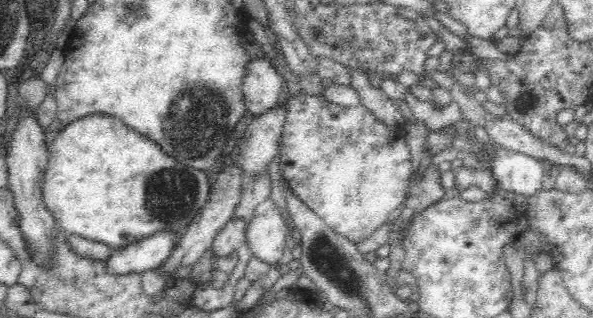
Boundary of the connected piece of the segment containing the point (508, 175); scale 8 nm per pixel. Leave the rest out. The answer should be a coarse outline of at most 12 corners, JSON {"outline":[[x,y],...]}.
{"outline":[[500,147],[492,168],[508,190],[543,188],[540,159]]}

